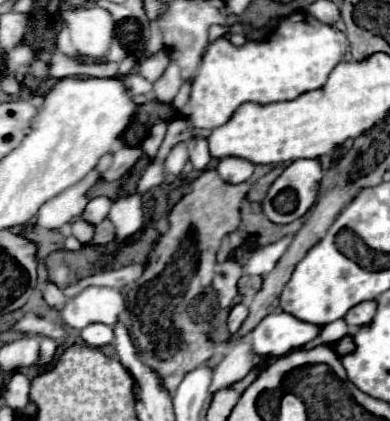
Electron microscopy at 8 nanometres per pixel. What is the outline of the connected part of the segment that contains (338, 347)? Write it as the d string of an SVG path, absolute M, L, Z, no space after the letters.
M346 334L344 338L340 338L340 340L332 342L332 344L330 344L330 348L336 352L336 356L338 356L338 358L342 358L342 356L346 356L346 354L352 354L352 352L356 350L356 344L354 344L352 336L350 336L350 334Z

